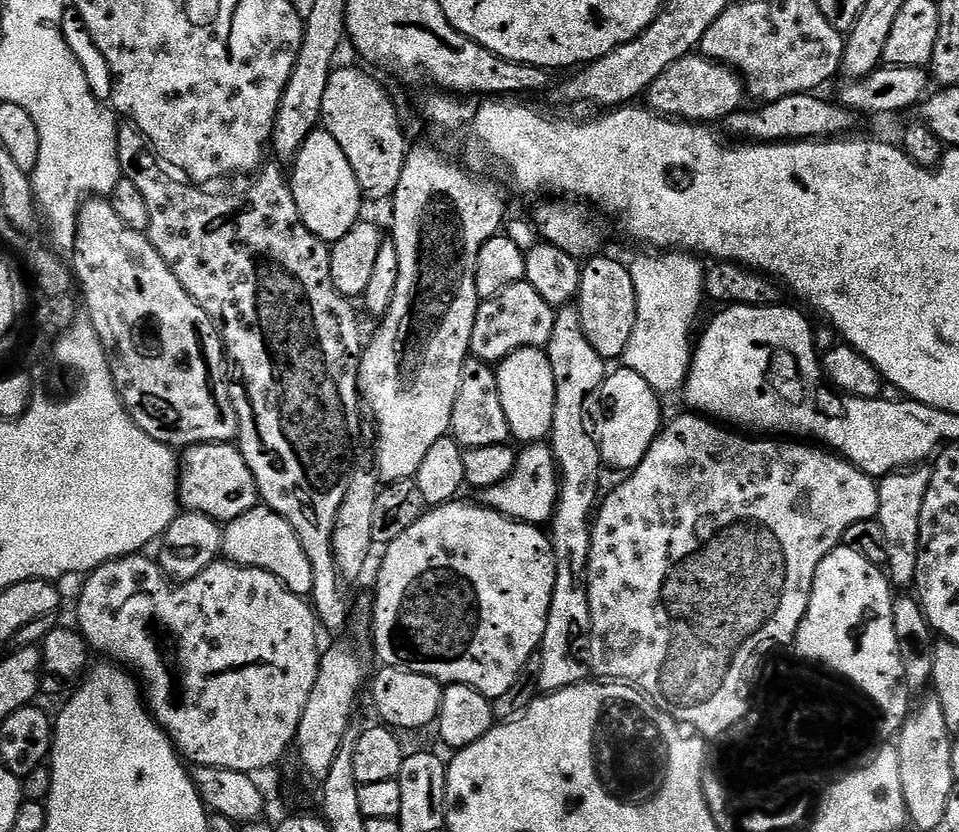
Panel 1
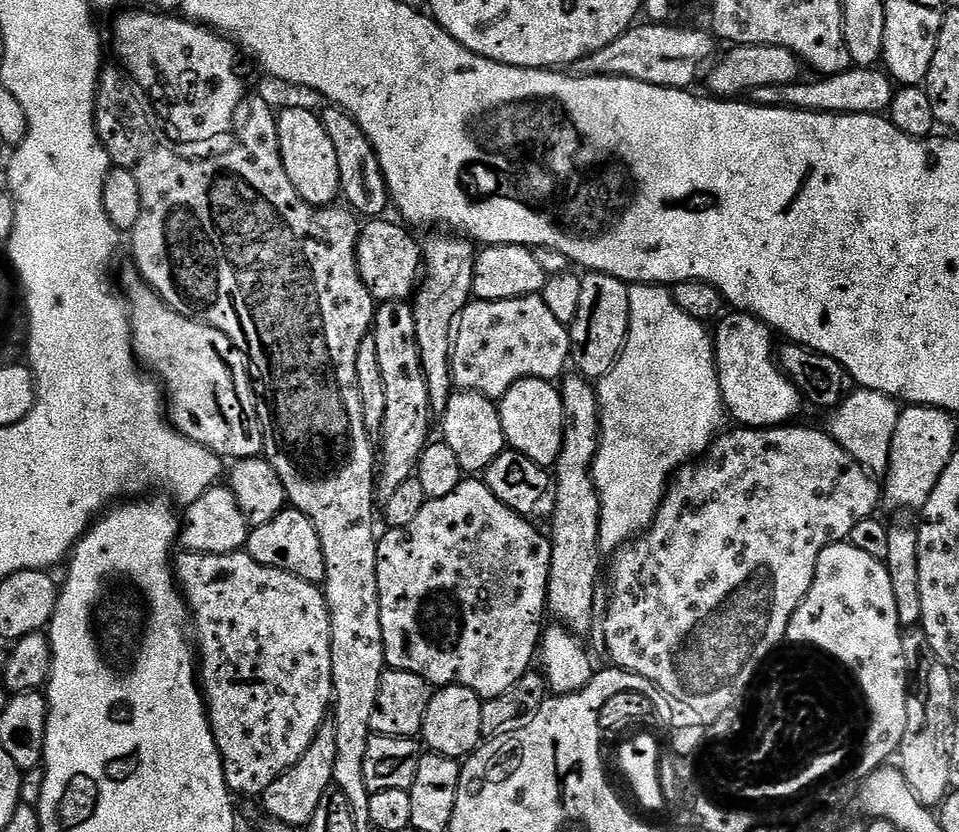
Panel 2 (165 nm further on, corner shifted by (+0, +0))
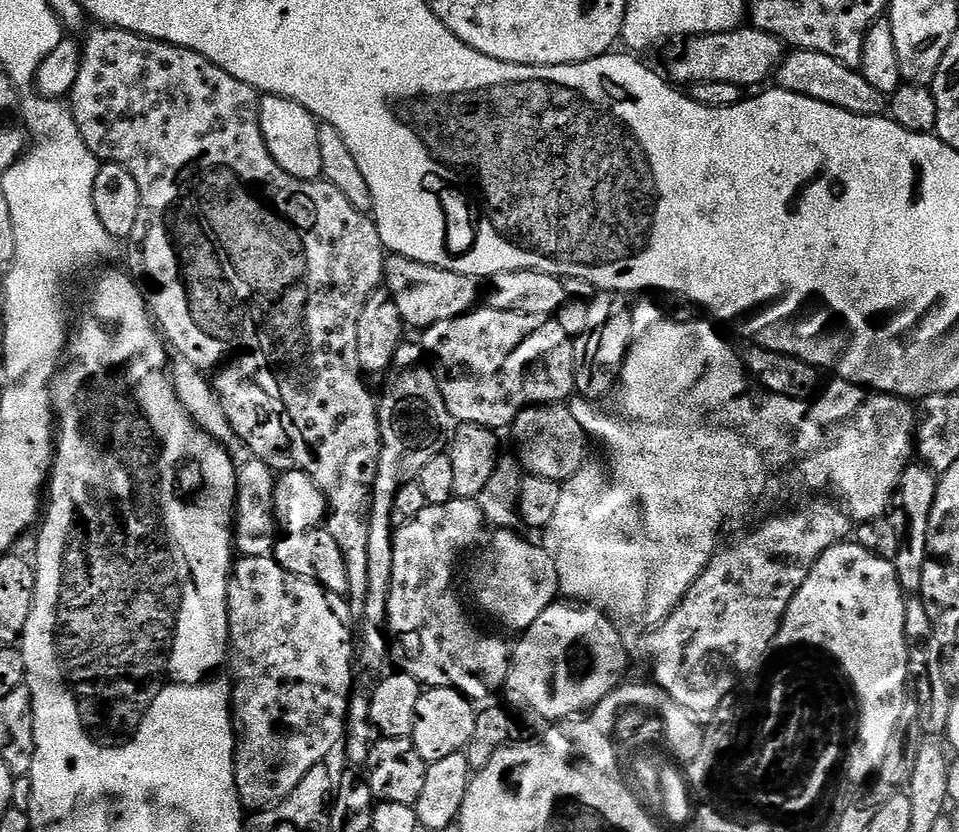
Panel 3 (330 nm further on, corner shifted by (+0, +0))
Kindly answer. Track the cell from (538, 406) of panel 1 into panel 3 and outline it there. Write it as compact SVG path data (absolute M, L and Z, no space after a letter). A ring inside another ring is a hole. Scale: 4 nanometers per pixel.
M542 404L527 408L512 424L510 435L516 439L515 455L523 471L530 476L565 481L589 459L590 441L574 418L571 407L564 404Z

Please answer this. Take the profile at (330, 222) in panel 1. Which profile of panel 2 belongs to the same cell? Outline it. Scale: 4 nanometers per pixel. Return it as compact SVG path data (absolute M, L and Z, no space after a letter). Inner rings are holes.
M288 108L277 115L278 146L282 150L282 166L286 170L286 178L290 178L290 186L298 190L298 194L313 208L332 206L341 195L340 175L338 174L338 153L334 150L334 142L330 142L330 134L326 134L326 126L319 115L316 116L308 108Z

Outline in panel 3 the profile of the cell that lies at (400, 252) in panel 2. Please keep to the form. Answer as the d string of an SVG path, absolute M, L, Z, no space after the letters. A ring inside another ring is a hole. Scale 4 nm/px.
M389 255L384 262L383 287L394 298L394 306L398 306L398 314L402 314L405 325L409 329L423 330L438 322L446 322L450 318L465 316L477 307L482 300L482 288L479 288L477 277L458 274L450 270L442 270L438 266L430 266L426 262L414 262L405 256Z

